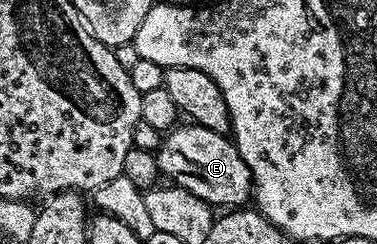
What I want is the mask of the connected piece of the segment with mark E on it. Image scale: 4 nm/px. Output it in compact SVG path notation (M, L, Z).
M183 122L162 137L157 159L160 173L164 177L167 175L172 185L189 190L189 194L197 194L206 204L243 206L252 199L251 171L230 135L222 136L194 122Z

